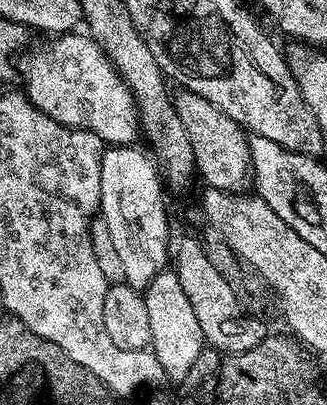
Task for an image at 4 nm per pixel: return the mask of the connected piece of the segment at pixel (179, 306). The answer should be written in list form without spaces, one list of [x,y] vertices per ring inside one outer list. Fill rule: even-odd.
[[[166,267],[158,275],[154,275],[143,296],[147,318],[150,319],[150,348],[158,359],[160,372],[176,383],[183,382],[194,359],[198,359],[198,351],[206,348],[206,342],[202,327],[194,315],[194,307],[190,307],[190,299],[186,299],[186,290],[182,287],[179,272],[175,268]]]

